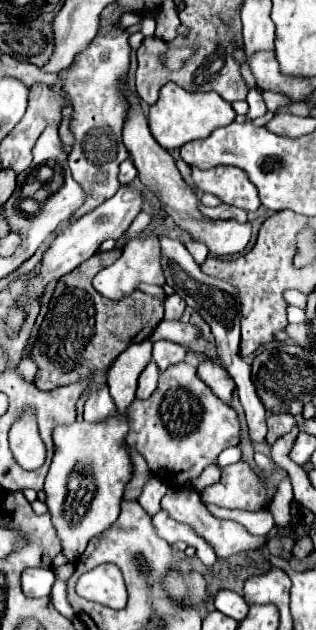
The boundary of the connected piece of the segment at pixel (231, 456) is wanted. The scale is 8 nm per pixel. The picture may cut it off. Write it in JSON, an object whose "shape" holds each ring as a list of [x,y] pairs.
{"shape":[[[230,447],[230,449],[224,449],[218,459],[222,459],[222,467],[226,467],[226,465],[230,465],[230,463],[240,461],[240,457],[242,457],[240,447]]]}

